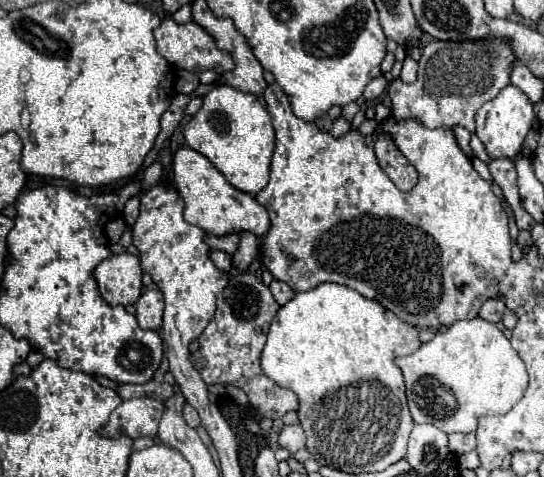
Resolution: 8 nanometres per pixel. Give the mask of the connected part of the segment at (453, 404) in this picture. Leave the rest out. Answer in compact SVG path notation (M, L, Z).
M472 318L454 322L446 332L422 344L414 354L396 358L404 380L412 420L434 424L448 436L452 432L474 432L478 418L506 414L526 390L528 374L524 362L496 324Z

